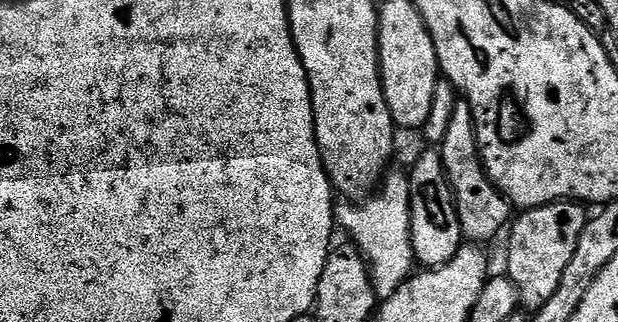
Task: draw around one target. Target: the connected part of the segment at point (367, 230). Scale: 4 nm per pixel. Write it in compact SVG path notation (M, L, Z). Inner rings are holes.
M391 171L380 187L369 198L353 208L353 203L342 202L336 208L336 224L350 235L349 243L362 253L370 269L374 291L385 298L396 294L405 280L409 280L416 268L412 240L410 238L410 178L409 175Z

